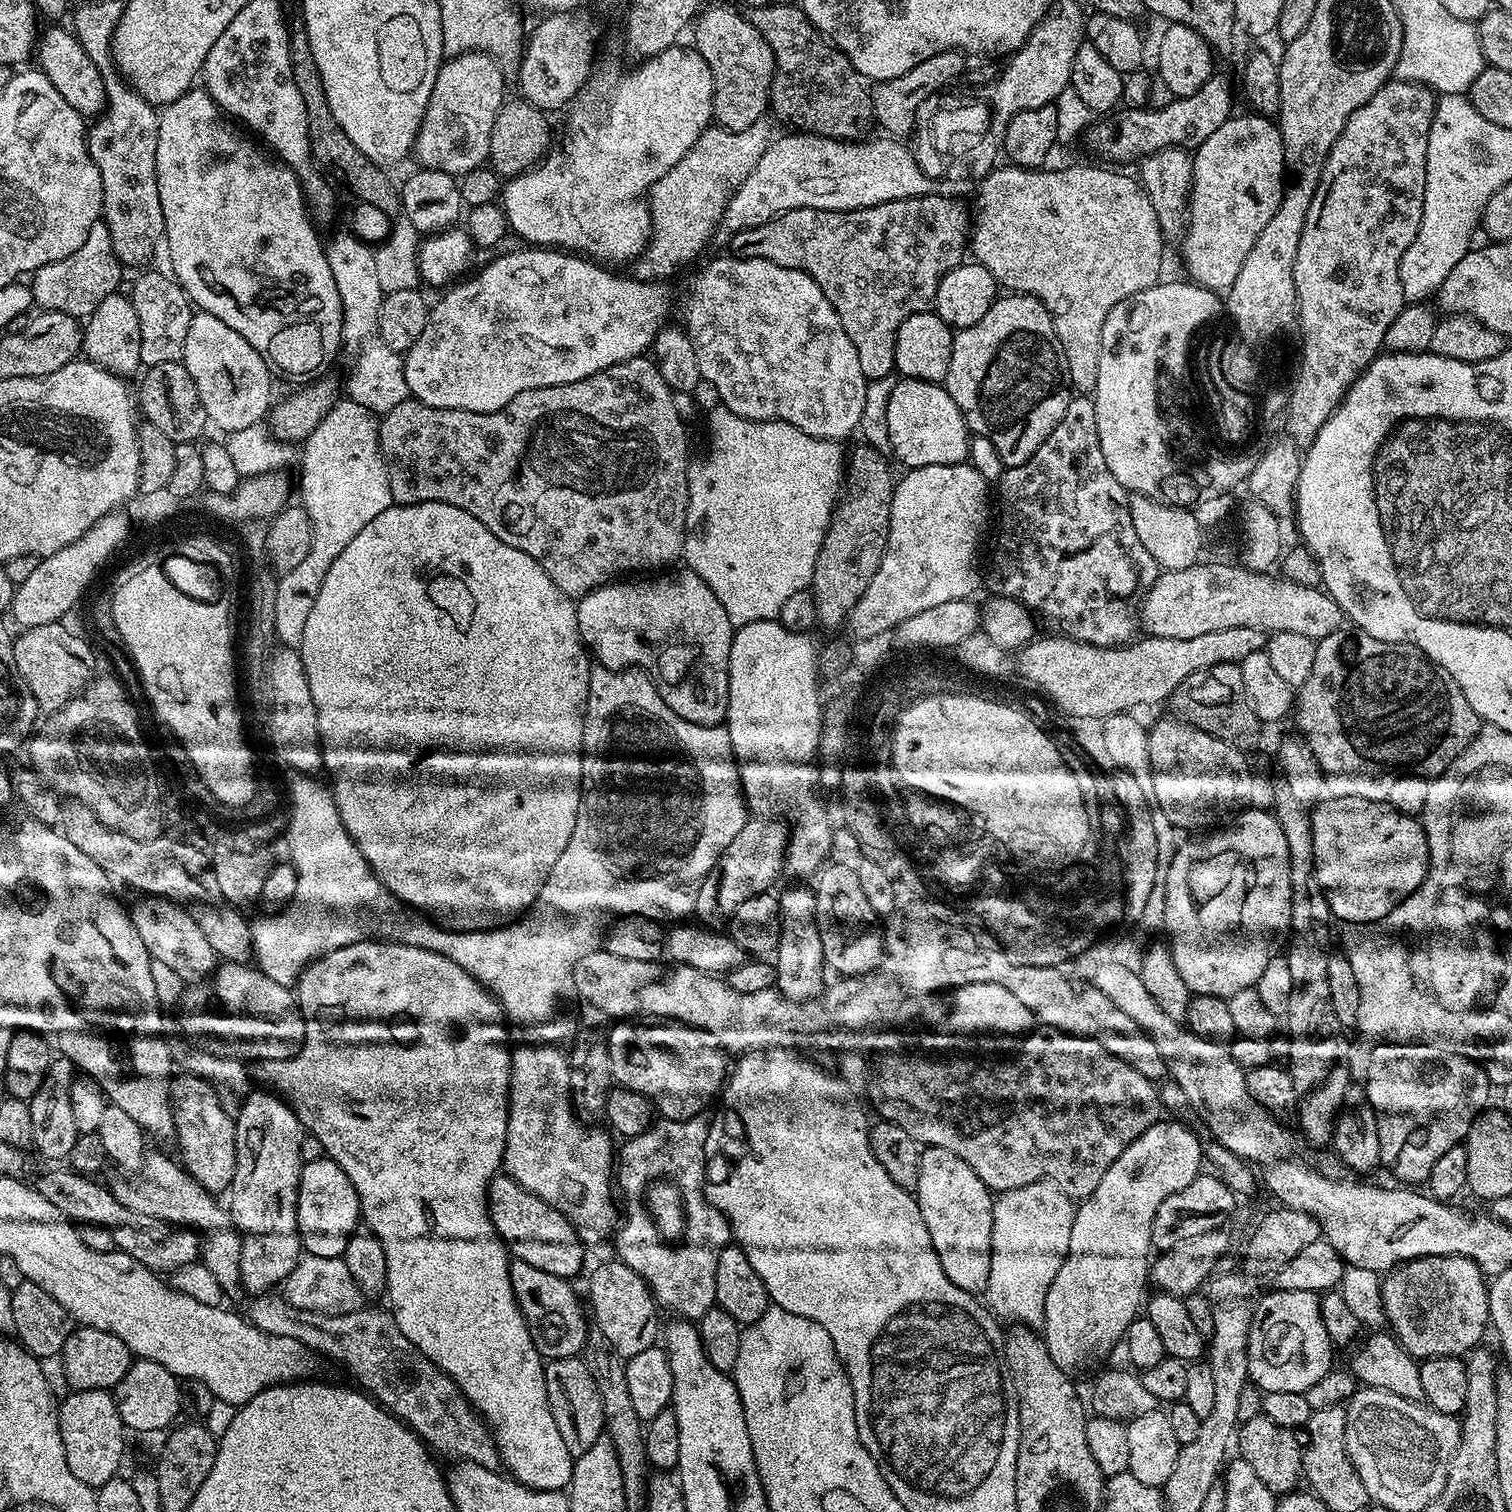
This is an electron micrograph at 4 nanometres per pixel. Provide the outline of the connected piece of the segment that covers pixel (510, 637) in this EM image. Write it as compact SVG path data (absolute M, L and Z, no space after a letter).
M422 502L421 504L398 504L382 510L378 518L367 522L366 526L350 538L350 546L334 558L334 566L326 573L322 582L322 590L318 590L318 598L314 602L314 610L310 610L310 618L306 618L306 631L302 634L299 646L302 666L306 670L306 682L310 682L310 698L314 698L314 710L318 714L318 730L324 754L324 768L332 775L330 791L334 802L338 806L338 814L342 818L342 826L346 826L346 834L354 838L358 850L362 850L362 858L374 870L374 874L403 904L436 921L437 924L452 928L456 932L482 932L499 928L521 916L532 907L538 898L546 878L550 878L550 870L554 870L554 862L566 850L566 842L570 842L570 834L574 834L574 826L578 818L580 805L580 779L582 778L582 758L584 757L584 715L588 701L588 687L590 686L590 652L585 648L578 630L578 614L573 597L562 594L554 582L550 582L550 574L530 558L530 554L522 554L514 546L502 542L474 514L466 514L466 510L458 510L458 506L450 506L446 502Z

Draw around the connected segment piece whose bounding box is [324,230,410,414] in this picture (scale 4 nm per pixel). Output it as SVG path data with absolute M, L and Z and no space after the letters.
M351 231L340 232L331 241L327 241L324 249L330 262L330 274L334 274L334 286L338 286L338 298L342 300L344 311L343 347L348 348L352 356L352 365L348 368L348 381L342 384L347 399L366 406L366 410L383 414L394 410L398 402L409 399L406 386L404 362L401 353L389 352L388 347L376 335L376 319L378 306L385 292L378 286L378 277L374 271L373 245L365 244Z

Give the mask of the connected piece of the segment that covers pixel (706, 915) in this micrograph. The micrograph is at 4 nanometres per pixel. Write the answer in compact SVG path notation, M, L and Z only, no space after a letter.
M749 818L742 826L742 830L738 830L734 842L730 842L730 846L726 846L726 850L718 858L716 867L710 870L710 874L702 882L702 890L698 890L695 919L704 926L723 925L731 920L734 910L738 910L738 906L742 906L742 902L746 902L746 898L754 898L758 894L769 891L773 887L771 884L779 878L780 872L782 876L785 871L789 839L790 828L783 819Z

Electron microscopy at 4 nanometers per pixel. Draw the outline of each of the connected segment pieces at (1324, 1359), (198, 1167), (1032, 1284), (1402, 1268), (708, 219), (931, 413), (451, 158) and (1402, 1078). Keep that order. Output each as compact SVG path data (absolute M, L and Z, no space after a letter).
M1271 1290L1259 1297L1255 1301L1252 1310L1252 1325L1250 1326L1250 1338L1248 1339L1248 1379L1262 1393L1273 1392L1274 1390L1290 1390L1291 1392L1305 1392L1310 1390L1310 1386L1314 1386L1314 1382L1319 1382L1321 1378L1326 1378L1328 1372L1333 1371L1334 1364L1332 1364L1332 1351L1334 1345L1330 1334L1326 1332L1326 1326L1322 1322L1322 1314L1320 1313L1320 1296L1314 1292L1307 1292L1306 1290Z
M191 1074L173 1075L172 1077L172 1113L176 1134L174 1144L180 1147L179 1163L192 1179L197 1180L204 1189L213 1194L227 1193L234 1178L236 1161L236 1121L220 1104L220 1095L212 1089L211 1084L201 1076Z
M1048 1180L1018 1186L993 1199L994 1226L986 1304L1001 1321L1016 1320L1012 1322L1025 1328L1043 1329L1046 1290L1050 1290L1050 1282L1054 1282L1068 1253L1076 1210L1073 1200Z
M1427 1256L1397 1264L1382 1280L1382 1298L1386 1324L1397 1342L1423 1362L1443 1356L1467 1357L1481 1343L1484 1331L1489 1331L1488 1286L1484 1272L1470 1258L1461 1256Z
M762 115L758 118L758 122L746 126L746 130L741 132L731 132L729 128L710 126L700 135L698 142L690 146L686 158L682 158L682 162L678 162L674 170L662 174L658 182L654 182L654 186L648 191L646 197L648 210L652 213L652 239L634 264L635 275L639 279L653 282L667 281L667 276L674 275L683 264L690 263L707 246L708 240L710 244L728 205L728 199L736 191L738 181L744 180L746 174L750 174L750 170L758 166L758 158L762 158L762 154L772 143L774 133L772 133L771 123L773 124L773 121L767 115Z
M897 379L894 394L890 394L890 406L886 406L884 425L890 430L891 455L896 455L905 469L963 464L967 461L968 424L954 398L950 398L948 389L939 383Z
M464 53L461 56L445 59L438 70L438 78L434 78L434 90L430 90L430 102L426 106L426 114L422 118L422 126L416 135L416 146L414 149L414 157L416 156L416 164L421 168L429 168L430 170L442 170L446 174L457 178L465 176L470 170L481 167L488 160L488 151L490 150L490 134L494 130L494 118L498 118L498 110L502 110L506 93L504 93L504 72L499 60L487 53Z
M1380 1042L1373 1048L1376 1049L1368 1056L1368 1073L1364 1076L1362 1087L1378 1118L1380 1162L1400 1179L1397 1181L1416 1186L1419 1180L1420 1183L1427 1181L1430 1166L1434 1166L1434 1162L1438 1162L1450 1146L1463 1144L1477 1116L1489 1107L1488 1095L1494 1084L1483 1063L1435 1048L1432 1044Z

